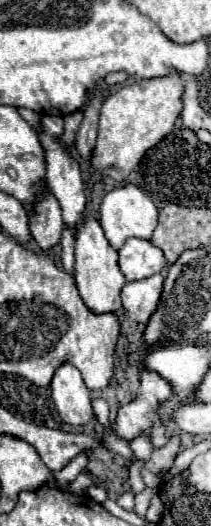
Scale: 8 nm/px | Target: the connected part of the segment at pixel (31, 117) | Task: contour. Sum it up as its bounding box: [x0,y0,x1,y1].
[18,108,42,132]

